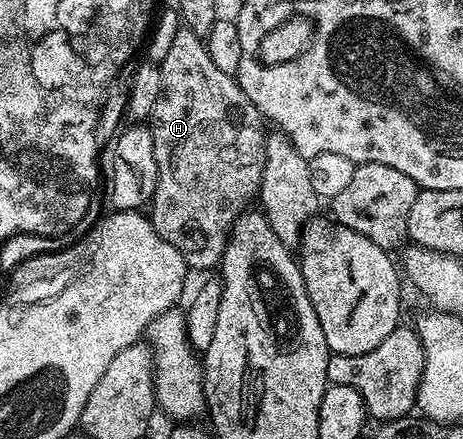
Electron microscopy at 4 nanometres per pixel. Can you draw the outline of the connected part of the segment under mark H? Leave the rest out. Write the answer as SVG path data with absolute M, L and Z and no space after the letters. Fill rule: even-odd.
M180 26L177 37L173 37L173 42L169 45L169 53L165 53L162 63L159 64L159 72L161 73L161 97L157 97L157 105L149 120L153 137L153 157L157 157L157 189L149 204L149 218L153 229L157 229L157 233L165 237L165 241L169 241L169 245L173 245L177 253L181 253L181 257L192 272L207 271L210 267L220 266L223 250L227 247L227 241L231 237L231 226L239 220L240 215L248 210L247 202L250 199L252 202L258 196L261 173L265 173L265 141L269 131L265 126L263 116L253 105L253 101L249 101L249 97L245 97L245 93L239 88L236 76L221 73L221 69L213 65L213 57L209 57L205 39L191 32L187 26Z

